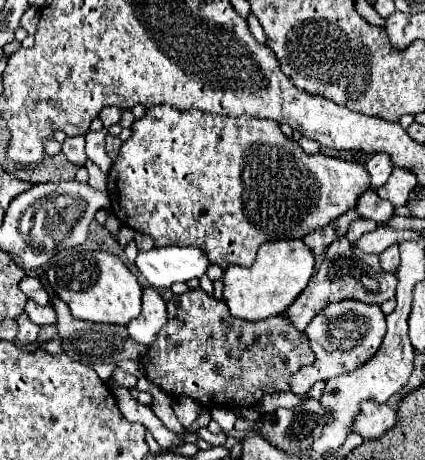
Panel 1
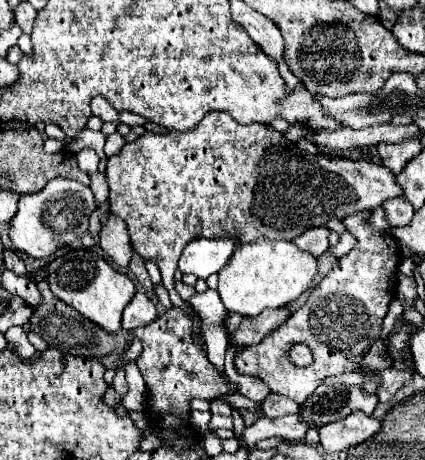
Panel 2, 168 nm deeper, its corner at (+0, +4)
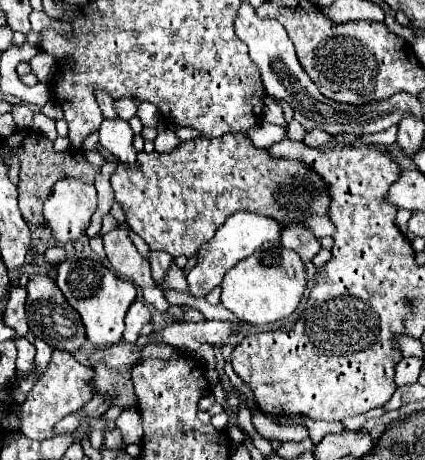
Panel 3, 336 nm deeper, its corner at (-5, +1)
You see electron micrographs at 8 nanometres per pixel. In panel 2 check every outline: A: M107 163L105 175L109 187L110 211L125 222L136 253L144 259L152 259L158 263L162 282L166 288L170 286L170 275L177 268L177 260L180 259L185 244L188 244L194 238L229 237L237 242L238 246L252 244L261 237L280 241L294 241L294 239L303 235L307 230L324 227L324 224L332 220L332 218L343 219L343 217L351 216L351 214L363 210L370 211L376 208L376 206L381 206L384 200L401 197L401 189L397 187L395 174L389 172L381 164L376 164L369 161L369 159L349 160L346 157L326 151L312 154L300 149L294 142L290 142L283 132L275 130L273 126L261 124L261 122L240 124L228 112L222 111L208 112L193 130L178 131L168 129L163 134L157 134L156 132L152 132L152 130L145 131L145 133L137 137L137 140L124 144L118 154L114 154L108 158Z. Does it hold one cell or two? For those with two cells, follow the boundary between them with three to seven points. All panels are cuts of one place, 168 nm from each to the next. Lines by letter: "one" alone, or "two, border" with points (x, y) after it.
A: one

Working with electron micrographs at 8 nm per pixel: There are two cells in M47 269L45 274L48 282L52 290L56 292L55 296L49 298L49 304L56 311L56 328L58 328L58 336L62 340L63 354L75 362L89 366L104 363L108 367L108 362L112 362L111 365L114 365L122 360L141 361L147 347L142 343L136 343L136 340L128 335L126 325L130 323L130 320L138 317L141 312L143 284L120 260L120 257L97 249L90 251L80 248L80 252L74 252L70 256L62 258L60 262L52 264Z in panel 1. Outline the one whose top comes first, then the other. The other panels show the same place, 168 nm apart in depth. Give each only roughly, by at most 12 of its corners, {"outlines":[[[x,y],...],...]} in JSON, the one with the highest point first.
{"outlines":[[[74,252],[45,271],[77,320],[127,325],[143,284],[120,257]],[[57,295],[62,353],[89,366],[139,360],[126,325],[77,320]]]}

